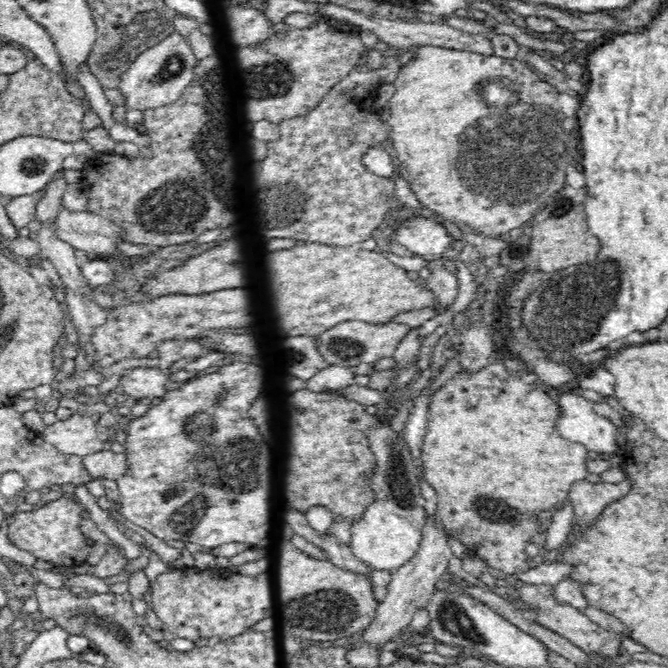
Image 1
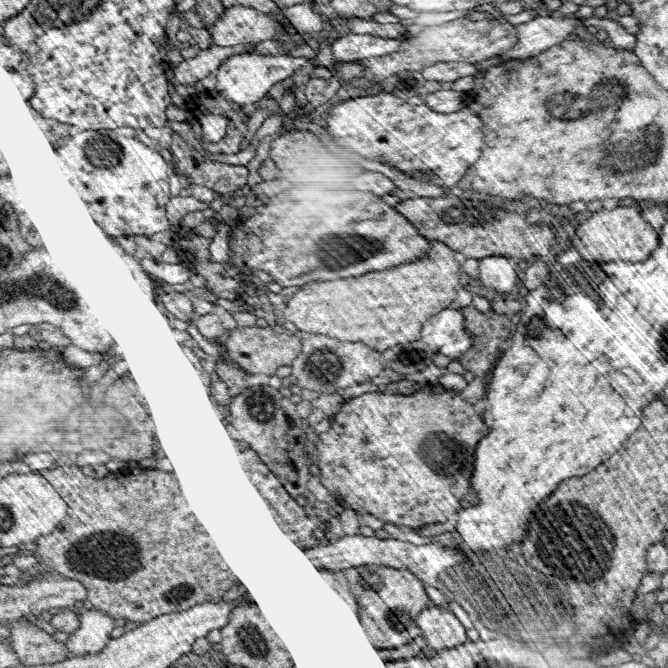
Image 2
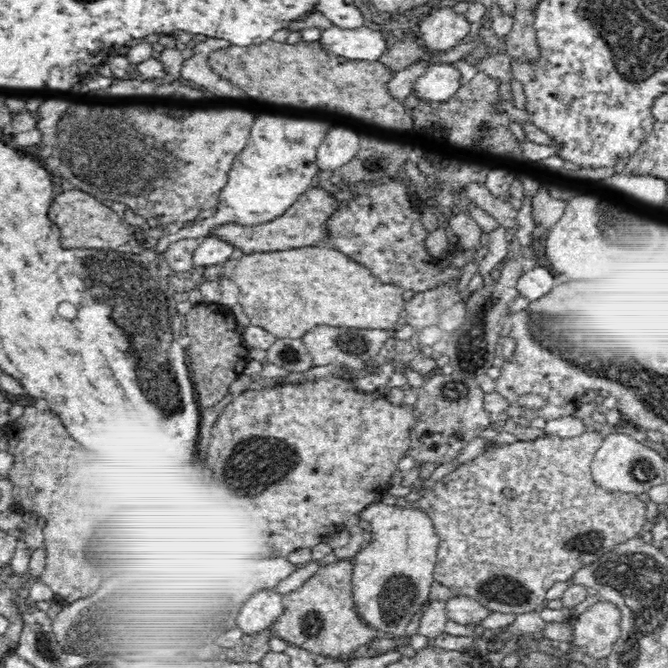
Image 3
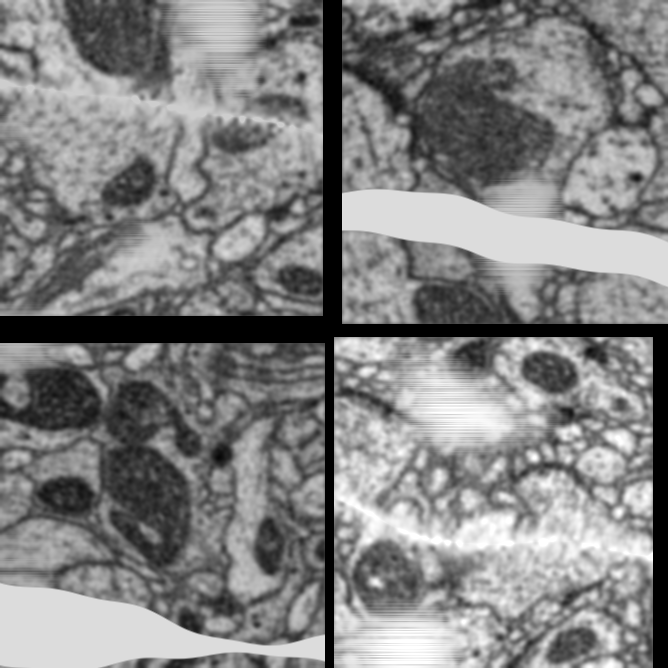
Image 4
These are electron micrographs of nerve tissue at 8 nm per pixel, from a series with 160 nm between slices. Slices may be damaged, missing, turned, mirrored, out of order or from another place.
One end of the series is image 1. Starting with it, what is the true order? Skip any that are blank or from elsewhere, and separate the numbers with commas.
1, 4, 3, 2

